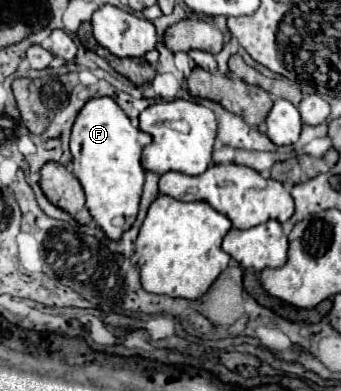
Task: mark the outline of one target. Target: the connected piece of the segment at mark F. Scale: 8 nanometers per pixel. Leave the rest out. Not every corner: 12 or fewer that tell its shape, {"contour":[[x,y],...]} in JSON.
{"contour":[[91,98],[73,124],[71,172],[111,238],[133,224],[151,136]]}

